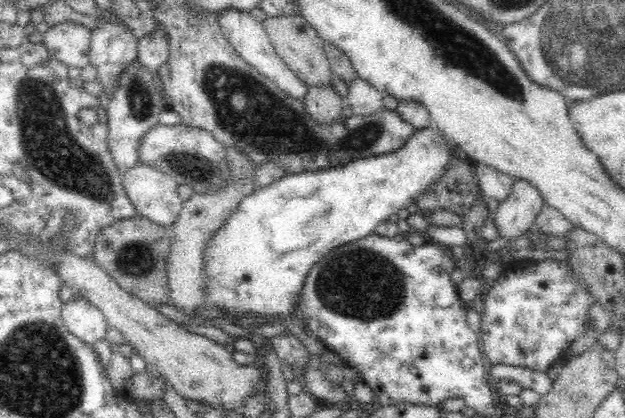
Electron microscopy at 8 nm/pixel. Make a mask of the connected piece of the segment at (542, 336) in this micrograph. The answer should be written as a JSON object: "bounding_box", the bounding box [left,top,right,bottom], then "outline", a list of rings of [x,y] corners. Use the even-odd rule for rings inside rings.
{"bounding_box":[479,259,597,372],"outline":[[[513,259],[503,265],[503,271],[495,282],[486,284],[482,294],[479,305],[482,316],[480,341],[484,357],[488,364],[521,365],[547,372],[553,364],[567,358],[568,346],[596,326],[589,314],[589,309],[595,304],[597,298],[566,260]]]}

